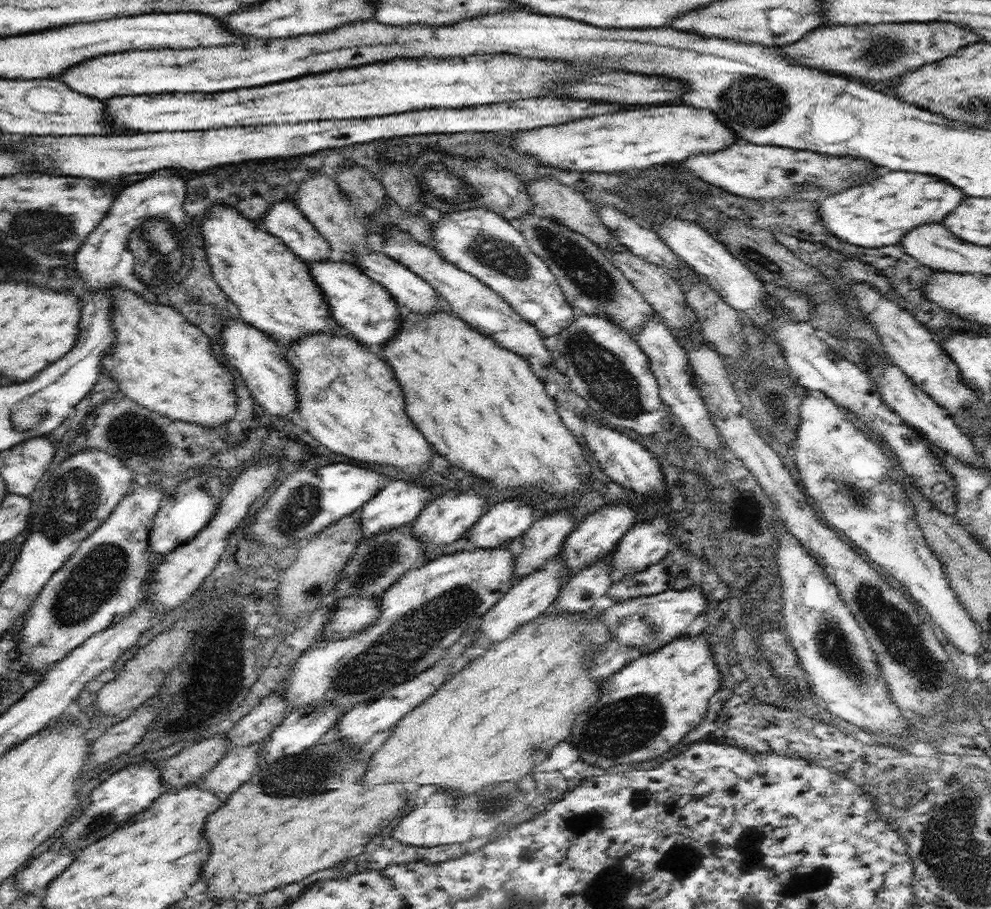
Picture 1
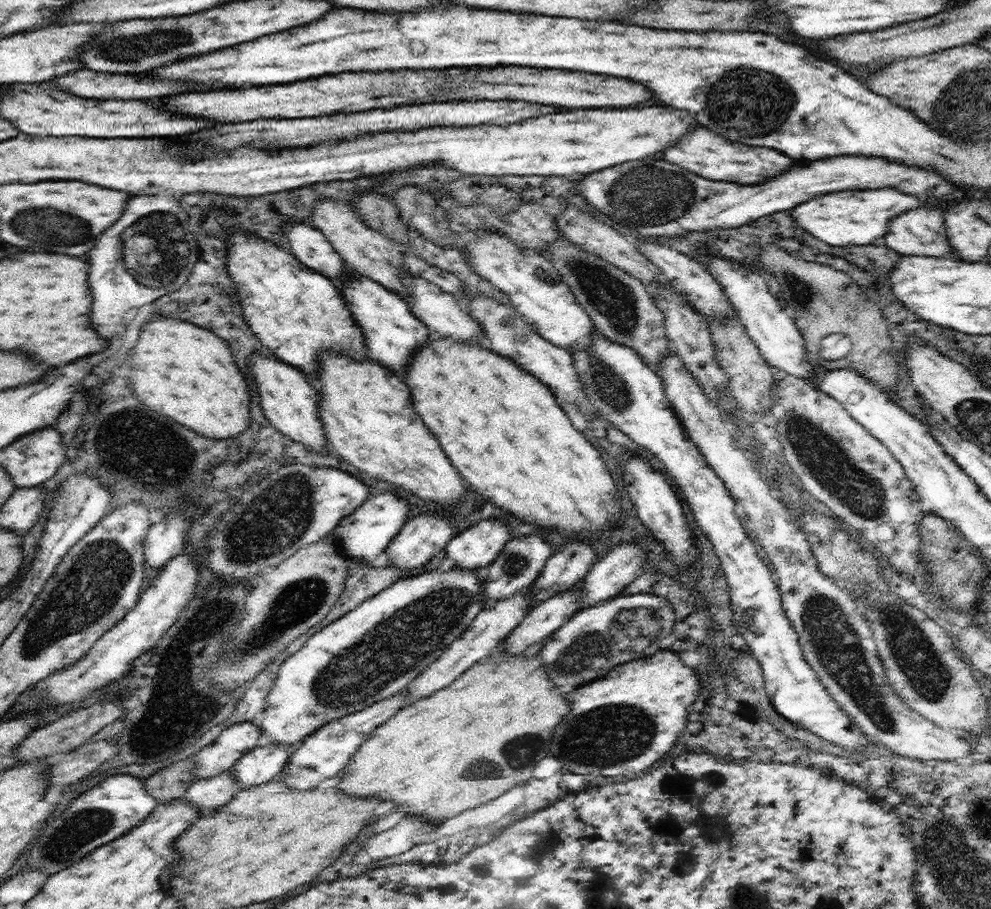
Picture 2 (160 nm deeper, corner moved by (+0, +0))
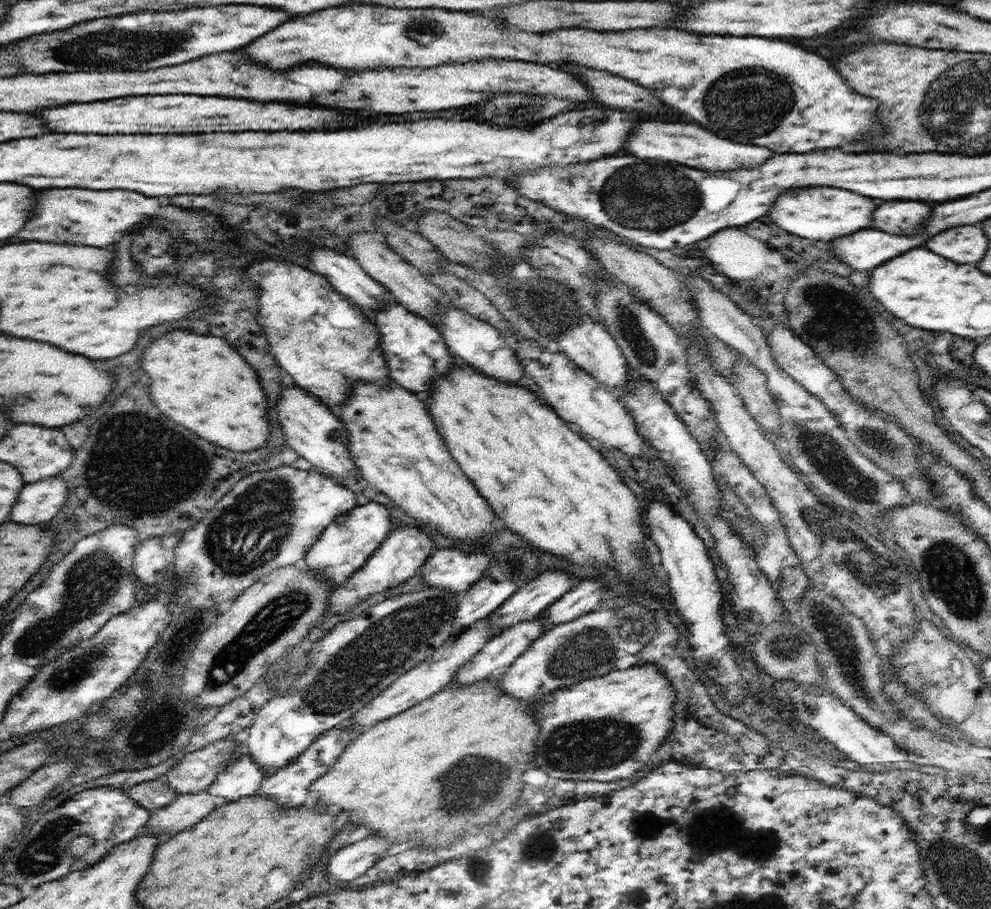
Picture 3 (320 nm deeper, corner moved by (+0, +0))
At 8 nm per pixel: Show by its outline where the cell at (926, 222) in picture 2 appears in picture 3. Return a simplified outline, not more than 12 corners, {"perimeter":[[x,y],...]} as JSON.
{"perimeter":[[890,200],[876,208],[870,228],[916,232],[932,208]]}

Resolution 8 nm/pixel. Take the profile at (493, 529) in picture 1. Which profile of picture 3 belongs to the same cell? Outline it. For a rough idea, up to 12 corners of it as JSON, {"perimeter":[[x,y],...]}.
{"perimeter":[[440,547],[421,568],[428,587],[465,593],[488,569],[480,552]]}

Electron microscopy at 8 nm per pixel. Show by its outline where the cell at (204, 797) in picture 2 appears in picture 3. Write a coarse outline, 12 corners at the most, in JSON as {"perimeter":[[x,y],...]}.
{"perimeter":[[206,790],[179,794],[143,831],[178,834],[220,801]]}

